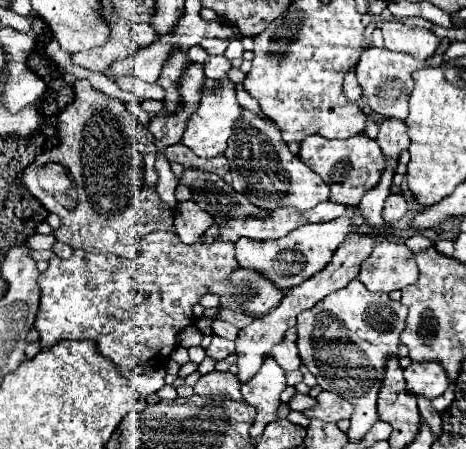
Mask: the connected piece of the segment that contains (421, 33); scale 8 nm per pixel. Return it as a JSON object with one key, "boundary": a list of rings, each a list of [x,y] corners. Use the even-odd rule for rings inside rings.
{"boundary":[[[394,20],[382,22],[380,30],[384,34],[384,46],[392,52],[404,52],[418,60],[426,60],[438,48],[438,36],[424,28],[412,28]]]}

